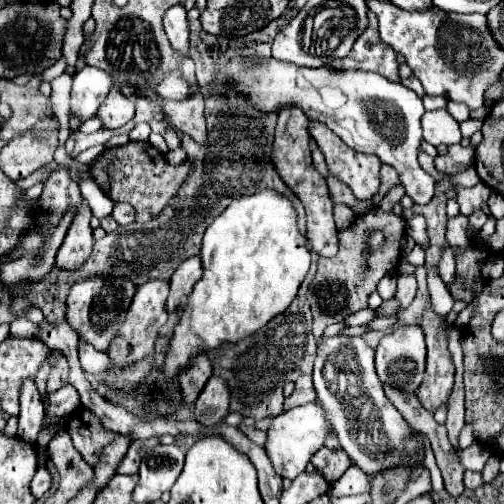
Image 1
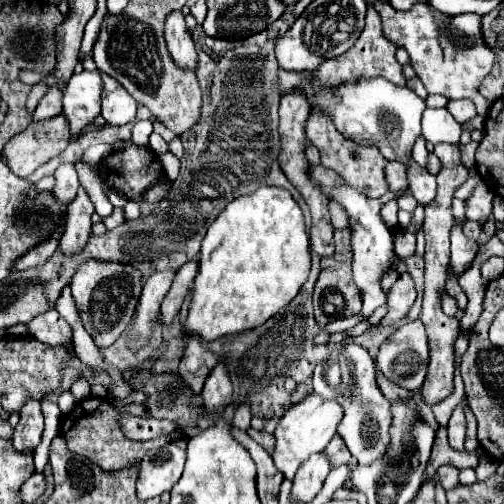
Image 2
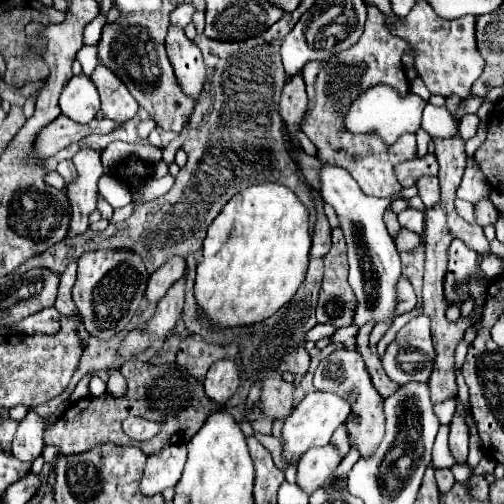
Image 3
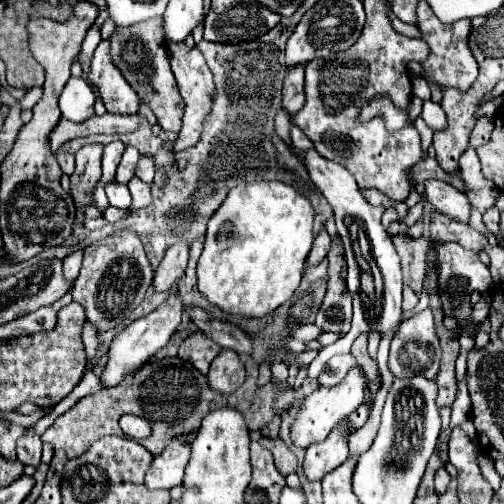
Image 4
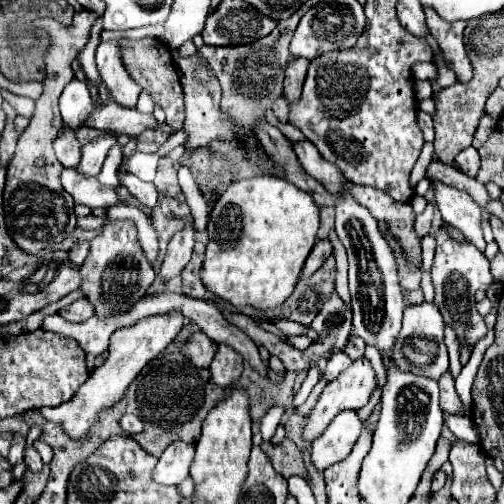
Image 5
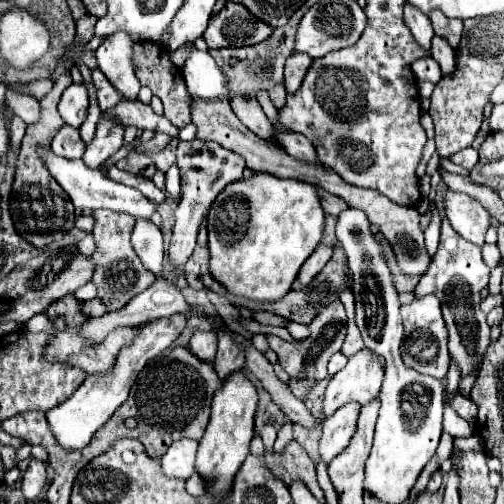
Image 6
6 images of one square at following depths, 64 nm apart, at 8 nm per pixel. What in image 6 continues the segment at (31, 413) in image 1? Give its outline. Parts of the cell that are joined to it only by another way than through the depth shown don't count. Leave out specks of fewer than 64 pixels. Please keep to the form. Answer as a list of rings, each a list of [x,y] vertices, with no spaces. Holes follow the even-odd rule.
[[[32,458],[30,464],[28,464],[28,468],[26,468],[26,474],[24,474],[24,484],[22,484],[24,496],[30,498],[30,500],[34,500],[34,498],[42,492],[44,482],[46,482],[46,468],[44,468],[44,462]]]

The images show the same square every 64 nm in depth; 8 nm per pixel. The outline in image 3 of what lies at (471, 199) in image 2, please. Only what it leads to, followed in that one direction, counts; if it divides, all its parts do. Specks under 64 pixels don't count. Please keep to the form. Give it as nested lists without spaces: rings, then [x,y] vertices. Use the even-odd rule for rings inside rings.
[[[484,196],[482,200],[478,200],[474,204],[474,216],[480,226],[486,226],[486,224],[494,224],[498,220],[498,210],[492,204],[492,200],[488,196]]]

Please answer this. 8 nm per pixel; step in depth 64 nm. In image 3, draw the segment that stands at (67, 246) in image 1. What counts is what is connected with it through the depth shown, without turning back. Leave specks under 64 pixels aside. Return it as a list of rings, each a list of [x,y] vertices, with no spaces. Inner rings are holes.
[[[92,148],[80,150],[74,156],[74,166],[78,168],[78,180],[68,188],[70,200],[70,228],[68,236],[76,236],[88,230],[88,216],[96,210],[98,196],[98,178],[104,174],[100,154]]]

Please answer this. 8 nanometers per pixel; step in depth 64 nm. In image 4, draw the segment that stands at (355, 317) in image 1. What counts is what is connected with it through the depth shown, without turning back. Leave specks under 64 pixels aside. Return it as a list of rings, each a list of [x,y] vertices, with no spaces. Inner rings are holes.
[[[306,324],[306,326],[294,328],[294,340],[302,342],[302,344],[306,344],[310,340],[316,340],[320,334],[322,334],[322,330],[316,328],[316,324]]]

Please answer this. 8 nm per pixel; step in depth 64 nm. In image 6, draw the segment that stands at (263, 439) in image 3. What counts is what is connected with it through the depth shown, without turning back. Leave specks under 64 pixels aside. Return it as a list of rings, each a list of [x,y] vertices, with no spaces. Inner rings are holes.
[[[290,440],[282,452],[266,452],[266,462],[280,480],[284,480],[286,484],[294,480],[302,480],[310,488],[310,492],[320,502],[324,502],[322,488],[318,486],[318,480],[316,480],[314,464],[308,458],[306,450],[296,440]]]

